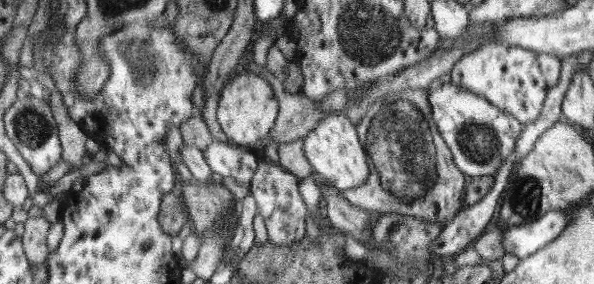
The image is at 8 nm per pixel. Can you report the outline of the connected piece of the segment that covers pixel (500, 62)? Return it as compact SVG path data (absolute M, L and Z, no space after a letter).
M487 44L467 52L450 71L452 83L488 98L494 106L513 114L521 125L540 119L550 87L540 67L540 57L533 50L517 45Z

